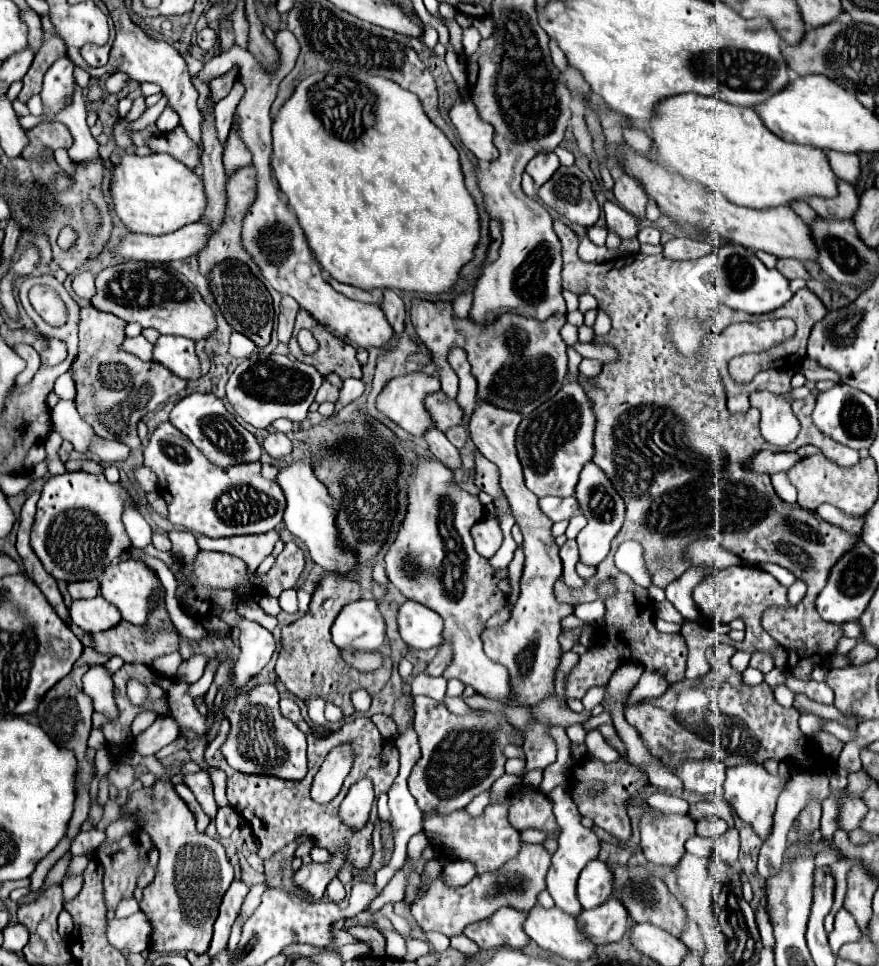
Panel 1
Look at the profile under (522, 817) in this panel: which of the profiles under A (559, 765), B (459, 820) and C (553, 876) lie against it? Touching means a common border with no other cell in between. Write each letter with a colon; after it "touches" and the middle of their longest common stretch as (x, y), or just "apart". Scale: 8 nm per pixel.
A: touches (543, 791)
B: touches (507, 817)
C: touches (553, 809)

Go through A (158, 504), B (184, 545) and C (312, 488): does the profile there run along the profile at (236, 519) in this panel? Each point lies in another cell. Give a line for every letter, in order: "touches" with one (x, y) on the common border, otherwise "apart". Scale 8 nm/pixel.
A: touches (165, 502)
B: touches (182, 528)
C: touches (284, 497)

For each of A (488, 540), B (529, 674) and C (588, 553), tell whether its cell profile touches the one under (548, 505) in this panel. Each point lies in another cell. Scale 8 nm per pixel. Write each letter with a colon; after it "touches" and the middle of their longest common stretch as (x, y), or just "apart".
A: apart
B: touches (544, 512)
C: touches (578, 503)

